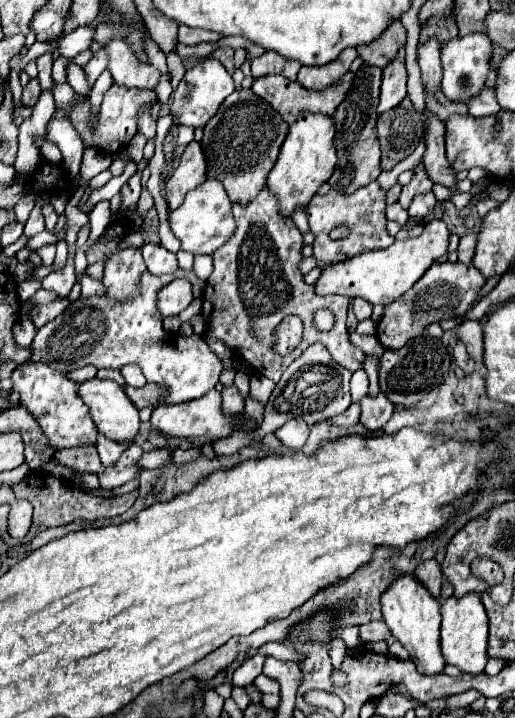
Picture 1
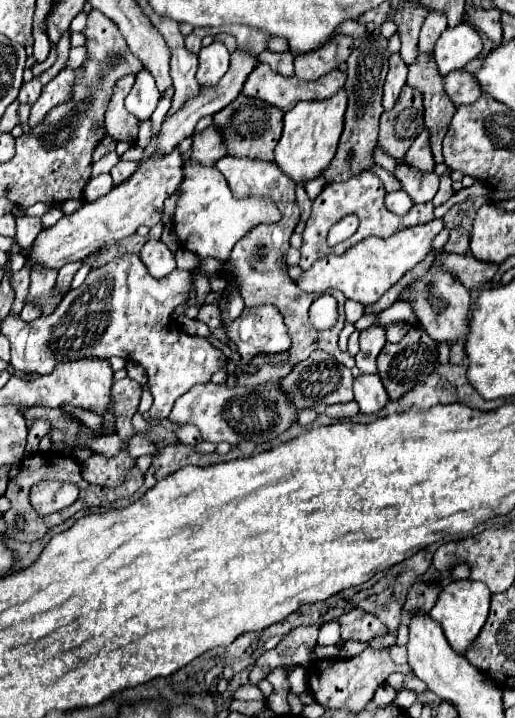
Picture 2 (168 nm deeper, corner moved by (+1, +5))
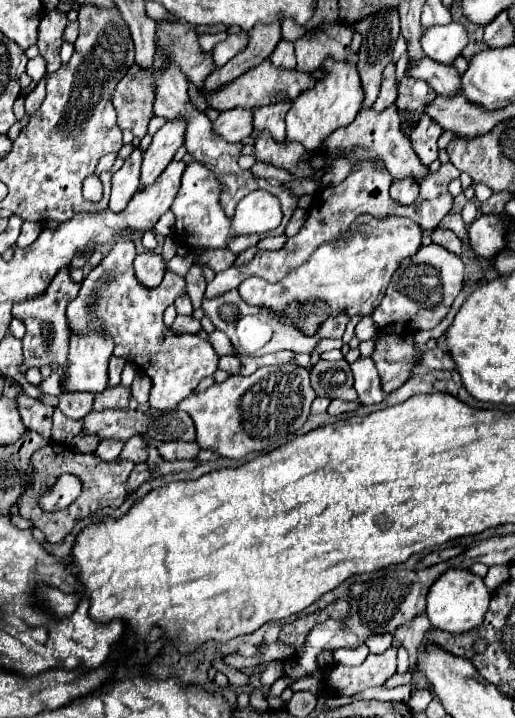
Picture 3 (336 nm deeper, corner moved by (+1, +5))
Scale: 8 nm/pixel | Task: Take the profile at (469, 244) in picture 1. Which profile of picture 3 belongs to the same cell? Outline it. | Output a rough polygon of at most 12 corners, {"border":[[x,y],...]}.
{"border":[[436,229],[432,241],[450,253],[462,253],[462,241],[450,229]]}

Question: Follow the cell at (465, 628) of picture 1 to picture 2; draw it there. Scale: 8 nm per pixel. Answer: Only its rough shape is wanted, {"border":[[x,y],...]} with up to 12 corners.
{"border":[[450,581],[430,617],[464,655],[490,611],[484,583]]}

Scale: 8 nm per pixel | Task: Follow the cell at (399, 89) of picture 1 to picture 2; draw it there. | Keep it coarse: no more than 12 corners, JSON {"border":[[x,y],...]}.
{"border":[[398,53],[390,57],[382,107],[394,107],[408,67]]}

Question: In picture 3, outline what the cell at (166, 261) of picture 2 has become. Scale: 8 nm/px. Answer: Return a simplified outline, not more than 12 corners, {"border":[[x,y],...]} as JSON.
{"border":[[160,253],[136,255],[134,271],[144,287],[158,287],[166,273]]}

